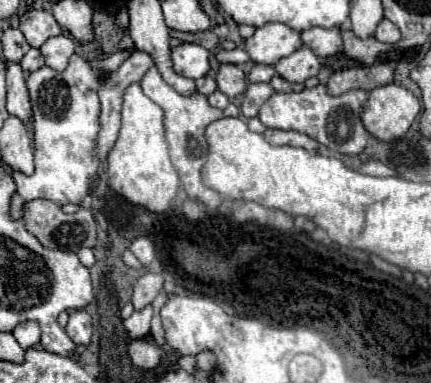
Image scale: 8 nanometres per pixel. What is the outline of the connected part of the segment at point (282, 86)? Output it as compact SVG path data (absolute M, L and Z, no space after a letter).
M274 76L274 78L270 80L270 86L272 86L276 92L300 92L300 90L304 90L304 84L290 84L290 82L286 82L286 80L280 78L280 76Z

